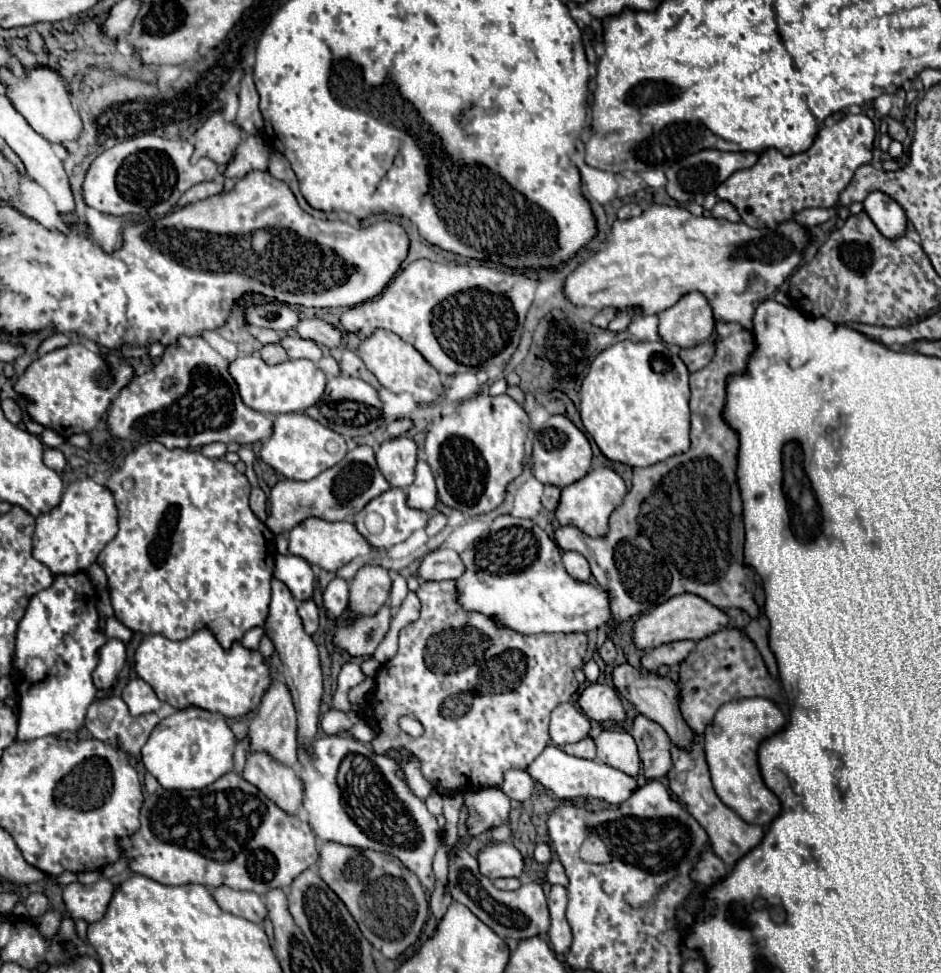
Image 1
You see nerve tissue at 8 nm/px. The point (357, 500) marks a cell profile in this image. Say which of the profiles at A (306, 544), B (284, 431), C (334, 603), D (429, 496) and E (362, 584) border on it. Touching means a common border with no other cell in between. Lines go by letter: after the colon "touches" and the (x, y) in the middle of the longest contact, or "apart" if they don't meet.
A: touches (318, 518)
B: touches (321, 472)
C: apart
D: apart
E: apart

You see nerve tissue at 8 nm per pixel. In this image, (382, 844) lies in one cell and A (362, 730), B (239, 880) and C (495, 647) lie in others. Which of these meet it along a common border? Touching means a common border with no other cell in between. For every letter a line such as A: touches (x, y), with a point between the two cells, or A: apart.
A: touches (357, 738)
B: touches (312, 829)
C: touches (375, 750)

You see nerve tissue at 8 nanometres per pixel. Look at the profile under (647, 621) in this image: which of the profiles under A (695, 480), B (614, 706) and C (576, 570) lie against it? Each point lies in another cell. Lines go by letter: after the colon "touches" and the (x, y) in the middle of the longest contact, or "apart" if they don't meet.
A: touches (681, 594)
B: apart
C: apart

